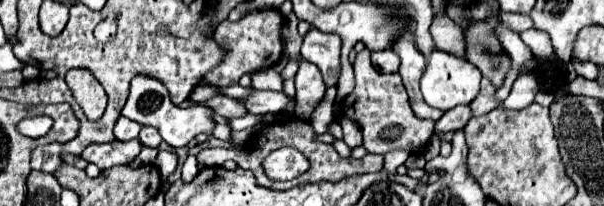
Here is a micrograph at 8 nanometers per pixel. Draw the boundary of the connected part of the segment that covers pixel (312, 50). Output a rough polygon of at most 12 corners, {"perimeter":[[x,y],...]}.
{"perimeter":[[309,29],[301,57],[321,69],[327,87],[341,73],[341,37]]}

